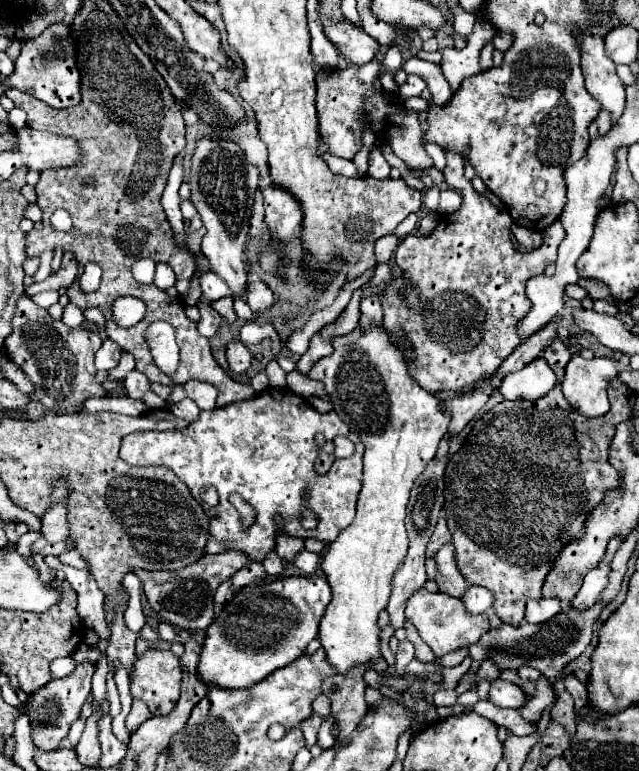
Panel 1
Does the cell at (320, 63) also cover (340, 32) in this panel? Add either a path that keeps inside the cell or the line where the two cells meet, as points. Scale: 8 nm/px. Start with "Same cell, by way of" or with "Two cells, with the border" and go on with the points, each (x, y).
Two cells, with the border (319, 21), (323, 26), (325, 35), (336, 46), (343, 61)

